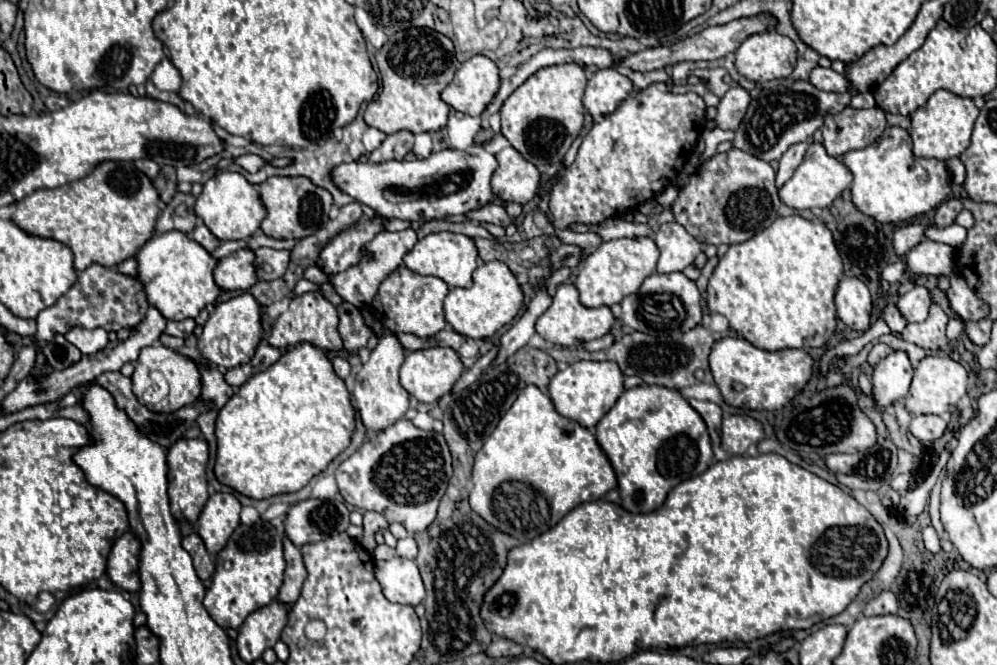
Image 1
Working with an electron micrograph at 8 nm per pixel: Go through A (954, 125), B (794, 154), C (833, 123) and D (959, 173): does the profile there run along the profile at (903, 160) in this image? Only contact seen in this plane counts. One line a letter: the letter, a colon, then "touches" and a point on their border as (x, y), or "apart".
A: touches (921, 156)
B: apart
C: touches (866, 146)
D: touches (948, 173)

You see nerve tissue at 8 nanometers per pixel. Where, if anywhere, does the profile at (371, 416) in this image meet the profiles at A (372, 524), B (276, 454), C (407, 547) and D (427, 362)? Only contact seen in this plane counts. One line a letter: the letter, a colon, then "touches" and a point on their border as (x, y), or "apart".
A: apart
B: touches (353, 401)
C: apart
D: touches (399, 379)

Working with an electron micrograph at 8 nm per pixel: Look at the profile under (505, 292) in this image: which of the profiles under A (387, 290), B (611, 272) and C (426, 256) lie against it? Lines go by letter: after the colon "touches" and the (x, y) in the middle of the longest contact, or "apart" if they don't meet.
A: touches (443, 308)
B: apart
C: touches (471, 283)

